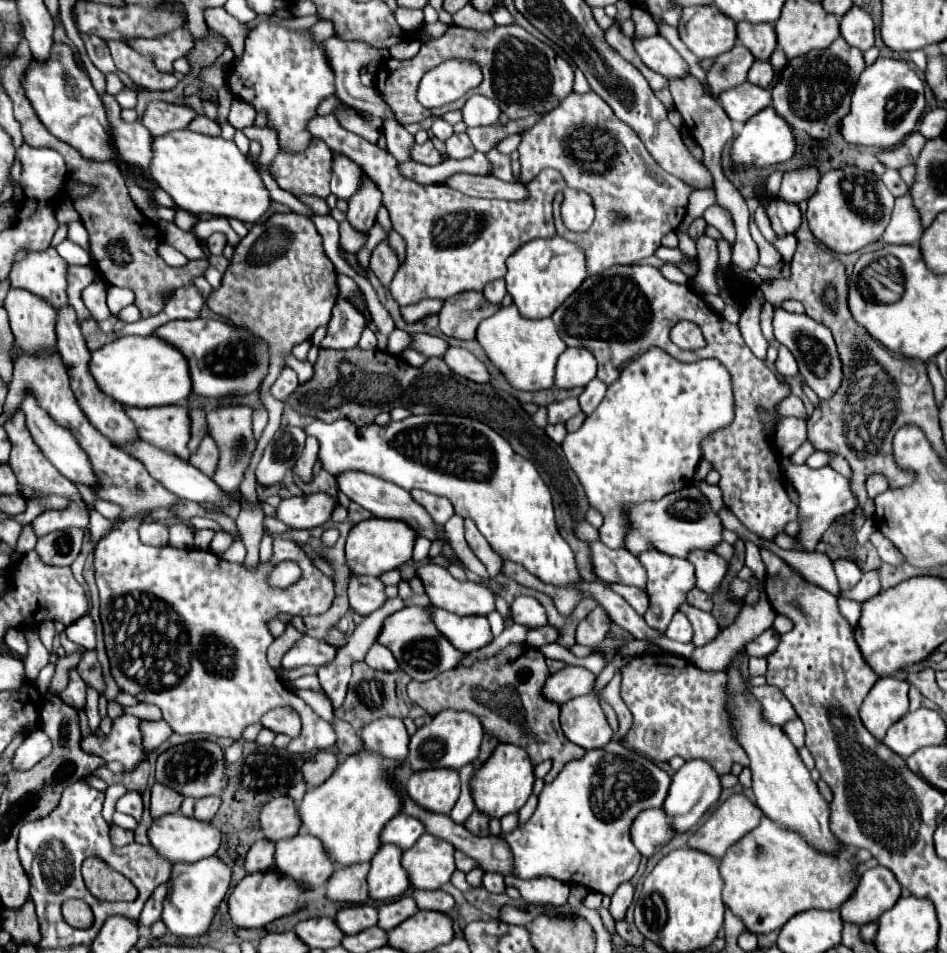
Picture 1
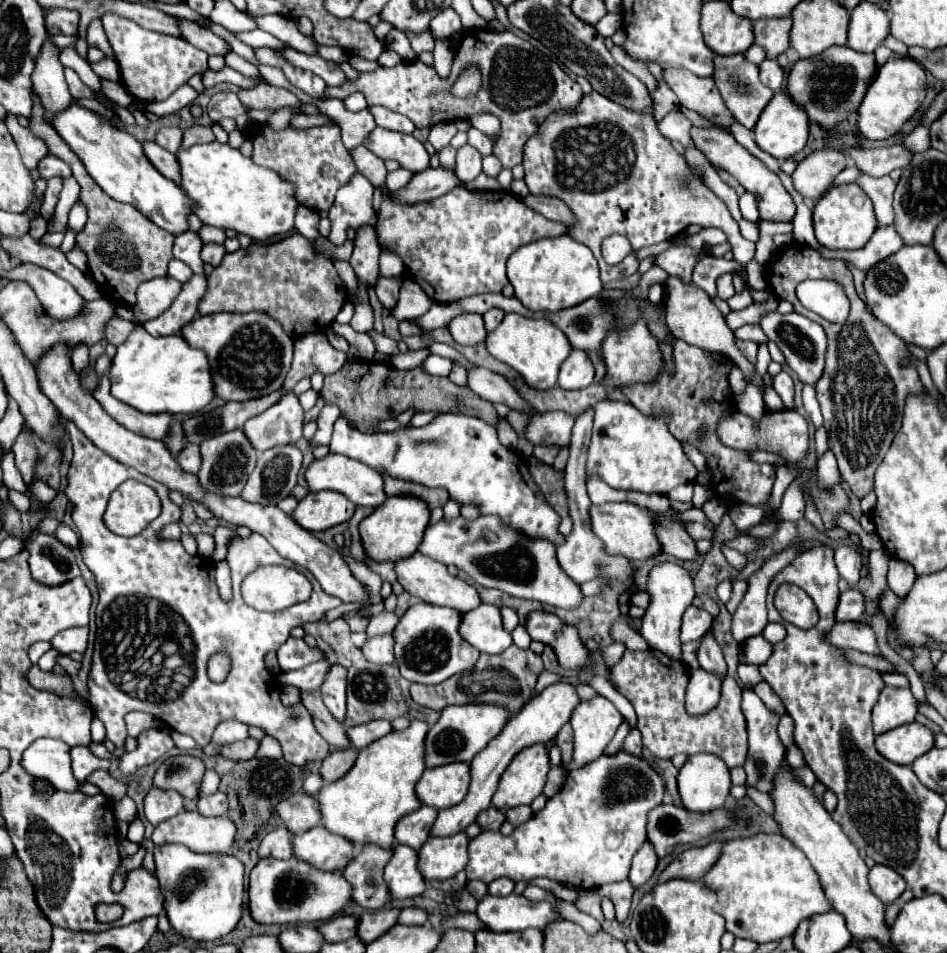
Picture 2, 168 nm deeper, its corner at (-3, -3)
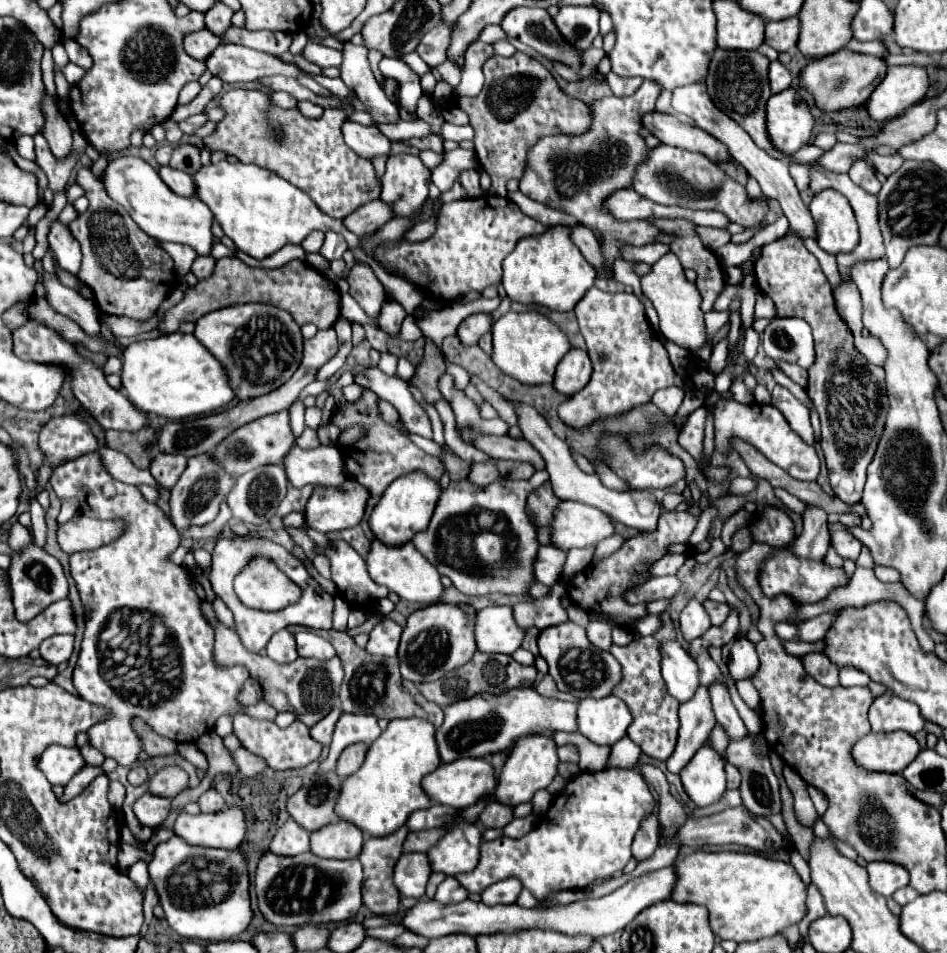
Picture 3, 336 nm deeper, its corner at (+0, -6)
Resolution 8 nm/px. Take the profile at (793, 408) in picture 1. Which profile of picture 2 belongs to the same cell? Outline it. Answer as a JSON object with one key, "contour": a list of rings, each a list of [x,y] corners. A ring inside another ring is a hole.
{"contour":[[[766,385],[766,391],[764,391],[764,403],[766,403],[766,407],[772,409],[772,411],[782,409],[782,401],[780,401],[778,393],[774,393],[772,385]]]}

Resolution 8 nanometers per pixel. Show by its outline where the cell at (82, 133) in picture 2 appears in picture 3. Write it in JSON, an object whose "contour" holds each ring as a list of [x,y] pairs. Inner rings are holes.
{"contour":[[[117,154],[109,160],[107,168],[101,174],[101,182],[105,186],[105,192],[127,208],[129,216],[135,220],[135,224],[147,232],[149,236],[161,240],[161,242],[179,242],[187,244],[197,250],[197,254],[209,254],[213,244],[211,224],[213,214],[209,214],[209,206],[203,204],[199,198],[189,196],[175,196],[167,184],[163,184],[161,176],[155,168],[151,168],[143,158],[129,156],[129,154]]]}

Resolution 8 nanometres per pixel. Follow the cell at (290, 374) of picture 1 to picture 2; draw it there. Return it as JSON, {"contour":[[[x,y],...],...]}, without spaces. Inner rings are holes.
{"contour":[[[286,393],[266,413],[246,421],[242,431],[256,451],[266,451],[278,445],[294,445],[302,437],[302,423],[304,411],[298,397]]]}

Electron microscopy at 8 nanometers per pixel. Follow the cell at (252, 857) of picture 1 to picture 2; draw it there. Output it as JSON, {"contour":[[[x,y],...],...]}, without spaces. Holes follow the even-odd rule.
{"contour":[[[278,827],[274,831],[270,831],[258,849],[260,857],[276,857],[276,859],[290,859],[294,855],[294,847],[292,847],[292,833],[286,827]]]}

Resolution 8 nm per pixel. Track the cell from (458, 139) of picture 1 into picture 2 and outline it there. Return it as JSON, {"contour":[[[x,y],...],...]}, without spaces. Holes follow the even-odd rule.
{"contour":[[[464,145],[458,149],[458,165],[456,165],[456,177],[464,183],[474,181],[482,173],[482,155],[470,147]]]}

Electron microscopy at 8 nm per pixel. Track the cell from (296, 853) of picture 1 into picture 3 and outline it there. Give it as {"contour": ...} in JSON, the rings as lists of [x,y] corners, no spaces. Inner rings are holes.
{"contour":[[[343,820],[327,824],[311,834],[311,852],[321,858],[351,860],[363,846],[363,832]]]}

